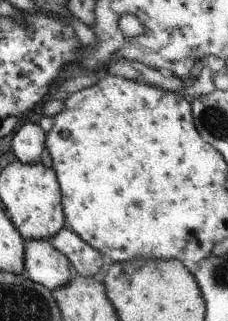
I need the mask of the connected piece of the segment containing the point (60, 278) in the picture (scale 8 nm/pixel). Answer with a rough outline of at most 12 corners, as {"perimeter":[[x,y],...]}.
{"perimeter":[[25,242],[24,274],[49,290],[73,275],[51,242]]}

